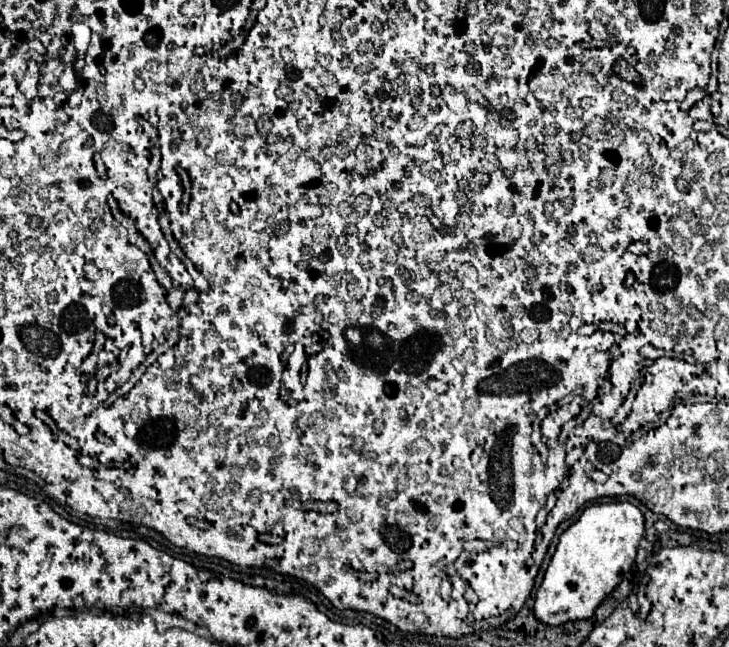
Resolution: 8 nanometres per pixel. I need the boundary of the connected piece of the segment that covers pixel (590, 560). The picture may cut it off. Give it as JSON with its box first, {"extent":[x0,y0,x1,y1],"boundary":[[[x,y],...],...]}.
{"extent":[534,502,644,626],"boundary":[[[610,502],[588,506],[560,536],[558,548],[544,574],[544,582],[536,594],[534,616],[548,626],[592,618],[600,602],[620,584],[626,572],[630,572],[642,538],[644,516],[634,504]]]}

